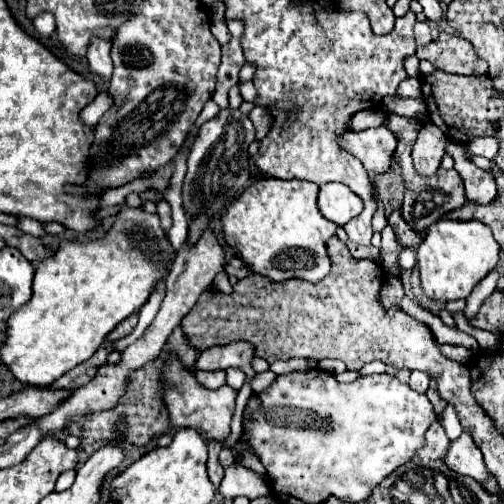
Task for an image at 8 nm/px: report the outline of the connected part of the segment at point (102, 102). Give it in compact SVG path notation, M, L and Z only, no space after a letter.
M106 91L98 93L96 99L80 111L80 121L82 121L84 125L88 125L88 127L94 127L94 125L98 123L98 119L104 115L104 111L108 111L108 107L112 105L112 101L110 101L108 97L110 97L110 95L108 95Z

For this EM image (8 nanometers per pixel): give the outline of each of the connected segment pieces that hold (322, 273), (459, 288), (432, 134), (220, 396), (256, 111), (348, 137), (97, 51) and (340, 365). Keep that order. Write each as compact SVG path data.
M266 177L252 183L226 209L222 215L224 239L254 273L266 275L272 281L306 279L310 283L320 283L332 267L332 259L326 253L326 241L336 237L340 225L358 217L362 209L364 201L342 183L322 185L318 193L316 183Z
M438 221L428 227L424 241L418 247L418 267L420 267L420 283L424 295L436 303L448 303L456 299L466 299L472 289L484 279L500 261L500 245L492 237L492 231L484 227L480 221Z
M426 121L412 149L414 169L420 173L420 177L432 177L438 171L440 159L444 155L444 147L446 147L444 133L440 133L436 125Z
M170 359L164 365L164 379L168 381L168 391L164 393L166 407L170 411L170 421L174 427L190 427L198 431L206 441L216 441L220 445L226 443L230 435L230 421L236 409L236 395L238 391L230 385L222 385L216 391L208 391L206 387L198 385L192 371L186 371L178 359Z
M254 107L252 113L250 113L250 121L256 127L256 139L262 141L268 135L268 131L270 131L270 127L274 123L274 117L270 115L270 111L266 107Z
M374 127L364 131L346 131L338 137L340 147L352 153L362 161L366 171L384 173L390 169L392 153L396 149L394 133L388 133L386 127Z
M92 39L90 47L88 47L88 63L90 69L102 79L102 81L110 81L112 73L114 73L114 65L112 65L112 57L110 57L110 41L102 41L102 39Z
M323 359L322 361L318 363L318 367L334 375L338 375L345 371L344 363L336 359Z

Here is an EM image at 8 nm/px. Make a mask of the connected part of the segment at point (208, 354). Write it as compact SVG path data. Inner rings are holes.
M236 341L204 349L196 359L196 369L216 371L216 369L238 367L246 373L246 383L252 383L256 375L256 371L252 369L252 361L254 361L254 345L248 341Z

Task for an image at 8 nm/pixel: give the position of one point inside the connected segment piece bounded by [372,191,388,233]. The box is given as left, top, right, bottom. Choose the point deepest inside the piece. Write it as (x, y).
(379, 221)

